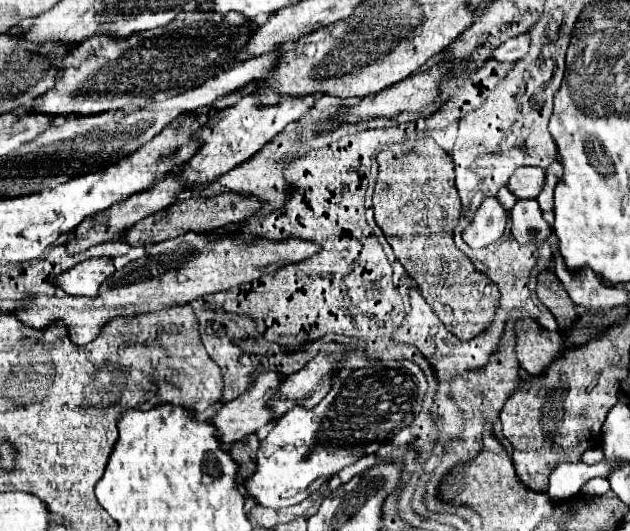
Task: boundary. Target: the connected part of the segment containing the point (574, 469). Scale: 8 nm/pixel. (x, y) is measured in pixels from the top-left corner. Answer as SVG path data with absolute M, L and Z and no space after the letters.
M601 461L595 465L585 463L559 463L549 477L547 495L555 501L573 497L583 483L593 477L607 477L607 469L611 469L609 461Z

